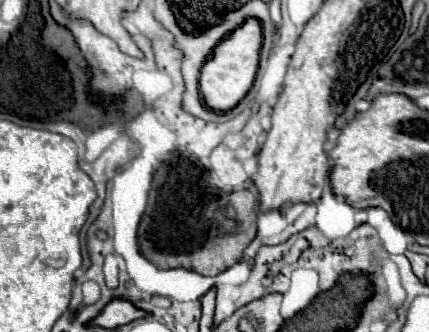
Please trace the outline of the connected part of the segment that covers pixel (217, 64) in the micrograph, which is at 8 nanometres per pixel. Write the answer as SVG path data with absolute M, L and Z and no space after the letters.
M247 20L247 24L239 26L219 48L215 48L215 56L207 60L207 64L201 70L199 78L199 92L205 102L205 106L213 112L229 112L233 110L245 94L251 90L257 68L259 68L259 52L261 52L261 28L257 20Z

